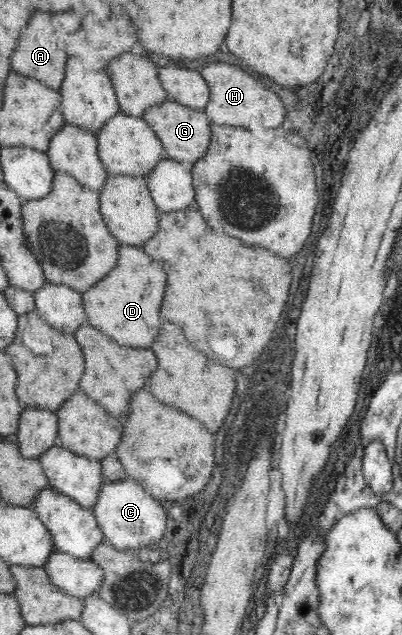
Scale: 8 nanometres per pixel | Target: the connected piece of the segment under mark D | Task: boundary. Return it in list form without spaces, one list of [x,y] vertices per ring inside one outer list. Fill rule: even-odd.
[[[122,242],[118,245],[119,261],[111,274],[81,292],[83,311],[91,325],[119,345],[141,349],[151,347],[151,341],[155,341],[161,329],[159,305],[165,293],[165,273],[163,267],[151,259],[142,246]]]

